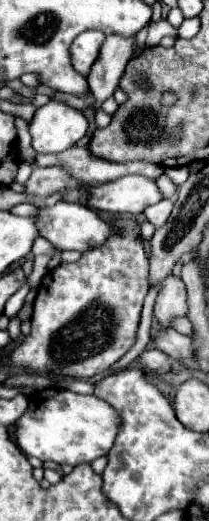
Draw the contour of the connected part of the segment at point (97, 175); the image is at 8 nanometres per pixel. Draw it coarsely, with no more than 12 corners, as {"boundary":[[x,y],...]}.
{"boundary":[[88,148],[36,154],[34,166],[64,166],[72,178],[108,182],[128,174],[158,178],[148,162],[112,164]]}

